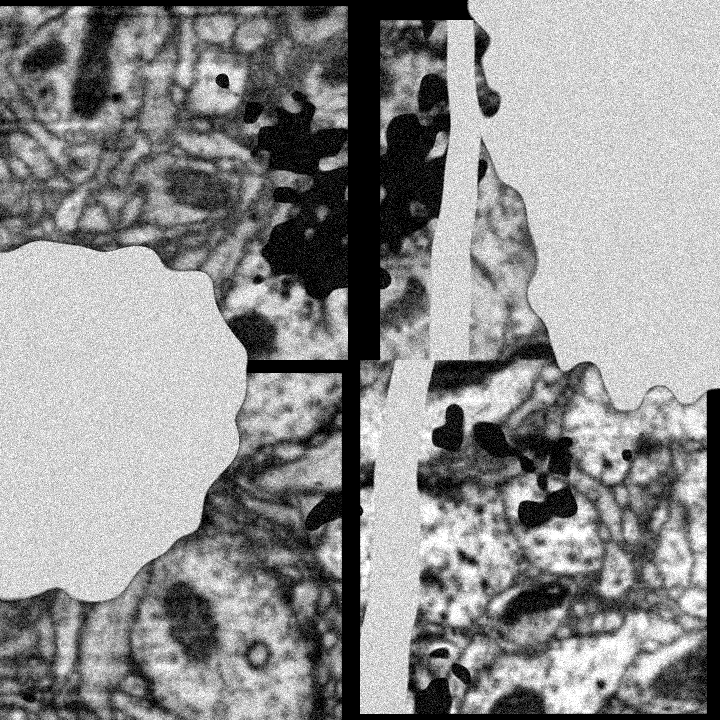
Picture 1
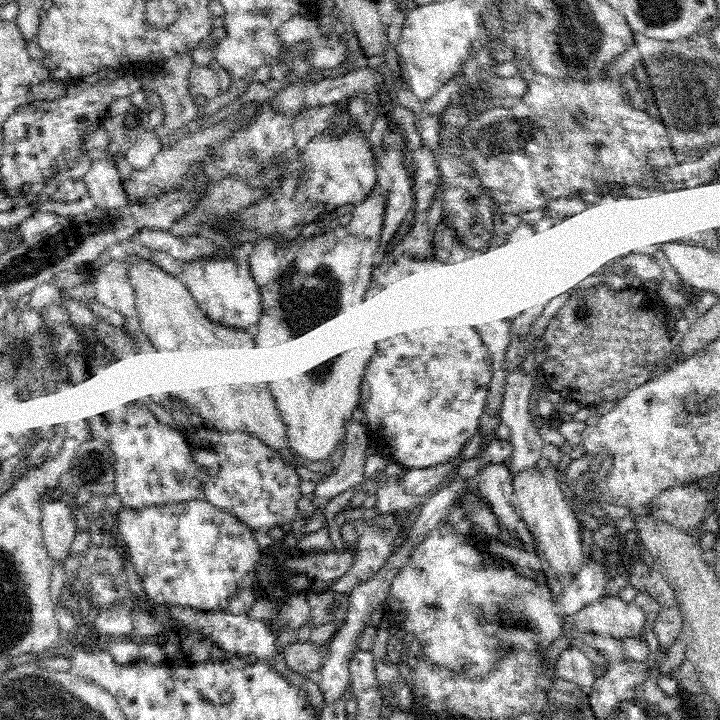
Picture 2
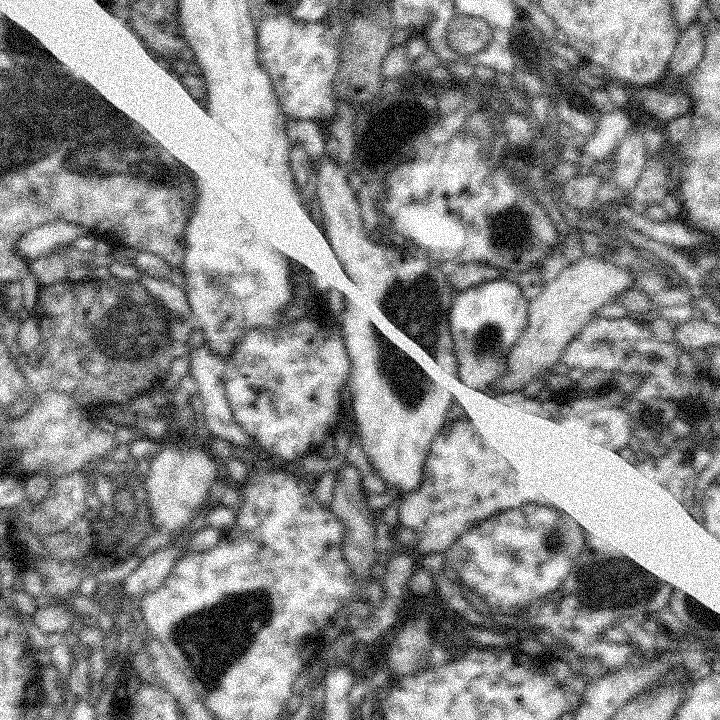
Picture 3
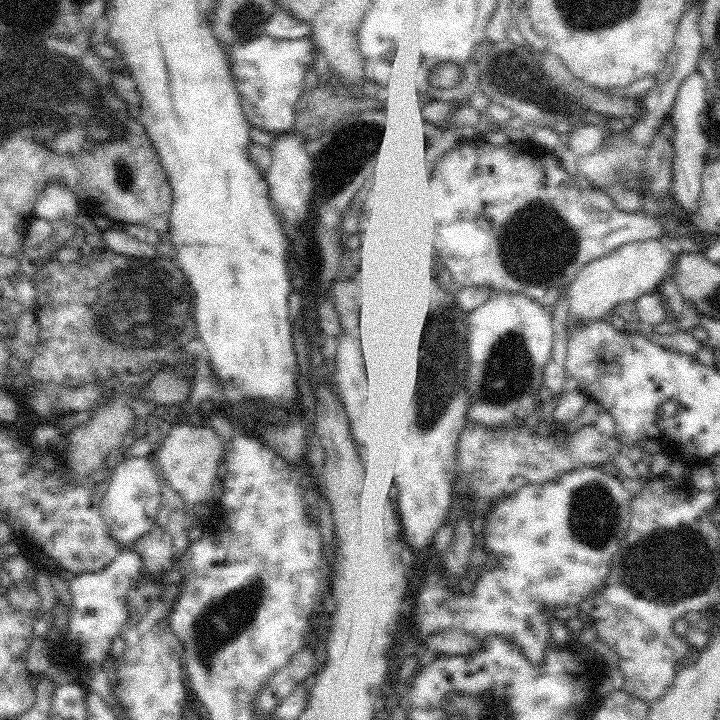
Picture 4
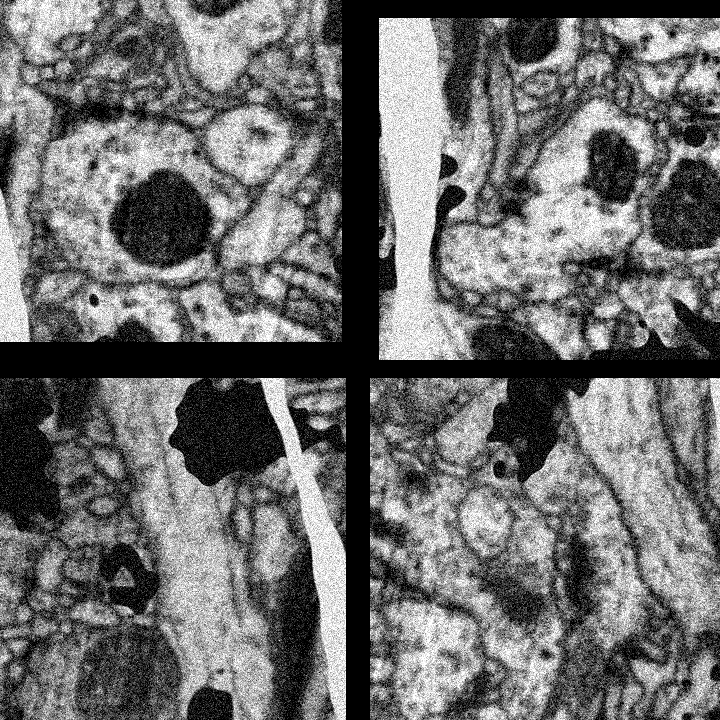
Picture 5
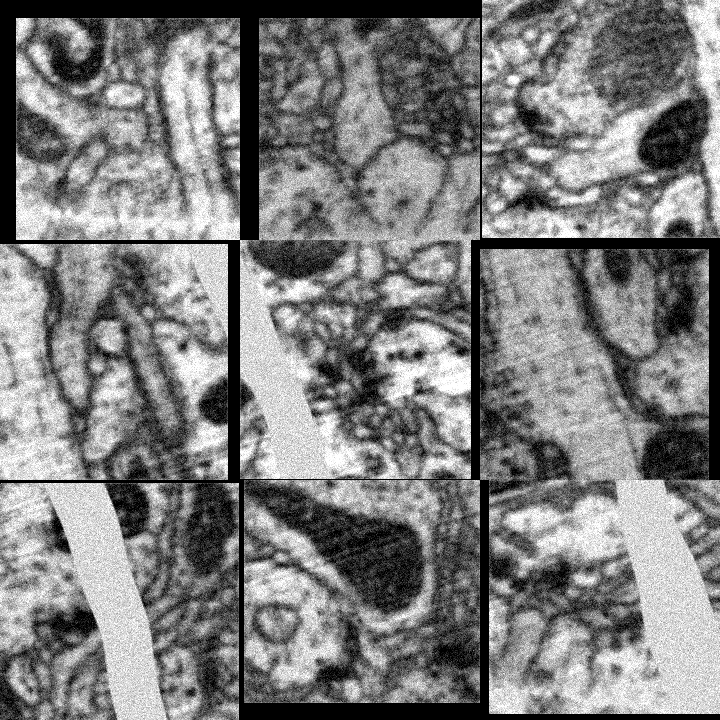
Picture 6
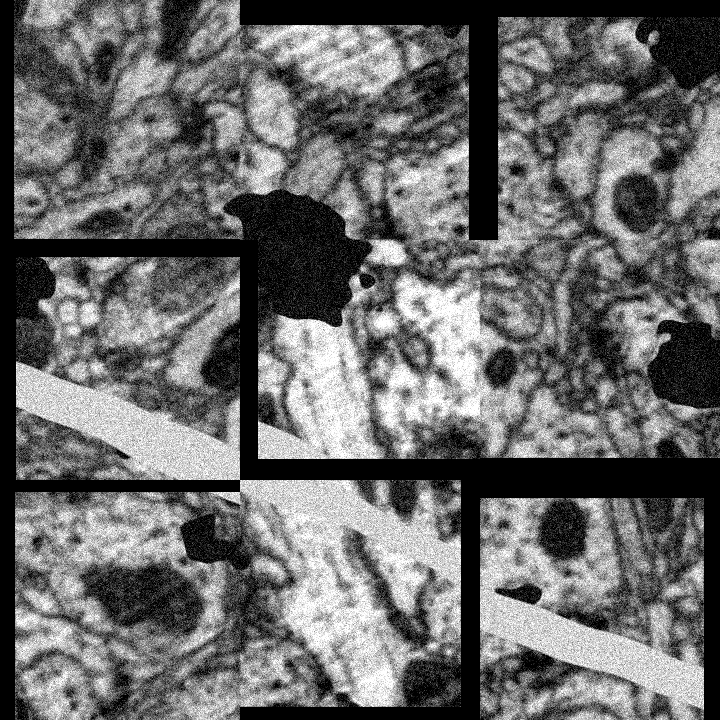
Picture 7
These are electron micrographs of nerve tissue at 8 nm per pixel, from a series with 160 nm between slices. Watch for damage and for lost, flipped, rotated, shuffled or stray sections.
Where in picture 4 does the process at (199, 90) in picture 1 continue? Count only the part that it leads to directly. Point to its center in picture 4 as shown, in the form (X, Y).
(269, 71)

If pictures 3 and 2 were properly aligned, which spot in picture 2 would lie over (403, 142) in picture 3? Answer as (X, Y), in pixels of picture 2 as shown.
(326, 141)

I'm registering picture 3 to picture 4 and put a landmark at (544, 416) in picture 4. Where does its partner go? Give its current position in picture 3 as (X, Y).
(541, 399)

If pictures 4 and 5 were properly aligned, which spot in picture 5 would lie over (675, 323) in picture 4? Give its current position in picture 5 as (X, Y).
(301, 300)

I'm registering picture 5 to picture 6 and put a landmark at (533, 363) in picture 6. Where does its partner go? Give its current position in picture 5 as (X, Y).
(673, 607)

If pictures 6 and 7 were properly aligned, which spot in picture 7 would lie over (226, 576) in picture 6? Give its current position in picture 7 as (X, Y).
(669, 580)

